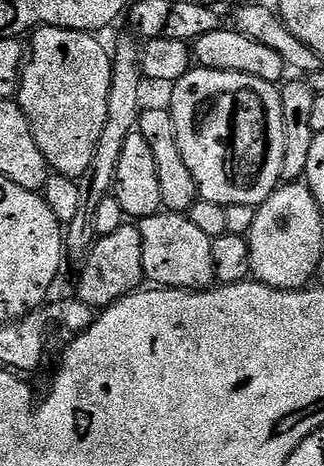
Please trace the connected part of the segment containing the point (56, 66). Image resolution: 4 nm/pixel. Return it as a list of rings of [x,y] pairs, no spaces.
[[[43,26],[33,31],[34,38],[28,42],[28,57],[25,59],[20,85],[16,95],[16,101],[20,109],[24,112],[24,116],[30,121],[32,128],[32,136],[36,140],[36,144],[40,148],[40,152],[46,157],[46,163],[49,164],[51,171],[55,174],[63,174],[75,180],[85,178],[86,173],[90,170],[92,164],[92,156],[96,156],[96,144],[100,144],[100,132],[104,132],[104,124],[108,120],[108,92],[112,92],[112,72],[114,71],[114,60],[109,49],[105,50],[100,43],[97,42],[93,33],[84,30],[69,30],[68,28],[60,28],[59,26]]]

